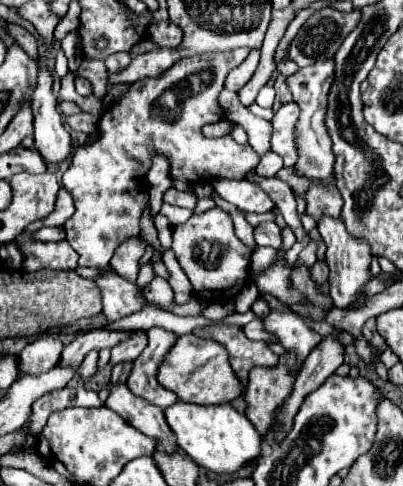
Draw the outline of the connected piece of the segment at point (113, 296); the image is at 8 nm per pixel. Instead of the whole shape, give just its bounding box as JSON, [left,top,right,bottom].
[96,273,152,323]

